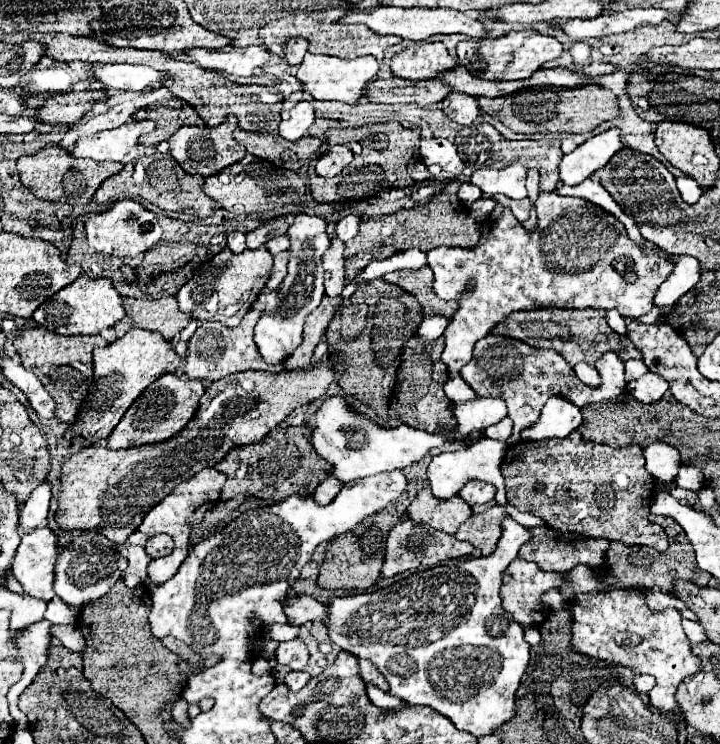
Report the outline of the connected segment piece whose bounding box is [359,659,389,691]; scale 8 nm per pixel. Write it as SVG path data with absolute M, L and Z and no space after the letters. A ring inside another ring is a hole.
M359 659L359 673L361 673L361 677L363 677L367 683L373 683L373 685L377 685L377 687L383 689L383 691L389 689L387 683L385 683L385 677L377 671L377 667L375 667L369 659Z

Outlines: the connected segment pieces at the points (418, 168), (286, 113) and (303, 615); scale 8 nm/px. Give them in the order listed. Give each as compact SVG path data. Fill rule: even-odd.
M417 161L417 163L411 163L409 165L409 173L411 173L411 177L415 179L415 181L427 181L431 175L429 175L429 169L421 163L421 161Z
M299 101L291 109L281 111L281 125L279 133L287 141L297 141L307 135L307 129L315 121L315 111L309 101Z
M309 595L289 599L285 605L285 613L289 615L291 625L305 625L307 621L327 621L329 617L327 607Z

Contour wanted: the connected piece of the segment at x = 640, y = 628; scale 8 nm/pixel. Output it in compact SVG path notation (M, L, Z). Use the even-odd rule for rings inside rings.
M613 589L607 591L603 595L595 595L595 593L581 593L575 599L571 599L567 603L569 611L571 611L571 647L573 651L593 657L593 659L601 659L607 663L617 663L617 665L625 665L637 673L649 673L657 679L655 687L649 691L649 701L653 707L657 707L663 713L671 713L671 715L679 715L681 707L675 701L675 691L677 685L685 679L685 677L693 677L695 673L701 671L701 659L691 651L691 641L687 639L685 631L683 631L683 615L677 609L665 609L665 611L651 611L645 603L645 595L633 589ZM617 633L629 633L629 635L639 635L641 641L637 645L619 645L615 641Z

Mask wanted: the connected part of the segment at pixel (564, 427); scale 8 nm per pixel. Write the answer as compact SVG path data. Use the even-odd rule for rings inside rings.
M551 395L539 421L523 431L525 441L541 441L551 437L567 437L581 425L581 409L563 395Z

